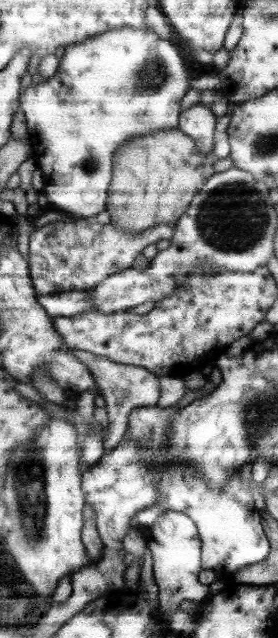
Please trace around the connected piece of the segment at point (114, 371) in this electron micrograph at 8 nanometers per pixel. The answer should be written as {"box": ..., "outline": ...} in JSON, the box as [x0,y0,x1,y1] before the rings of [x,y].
{"box":[71,350,161,454],"outline":[[[71,350],[71,354],[80,363],[84,363],[94,376],[100,395],[103,396],[108,410],[109,423],[103,435],[104,454],[110,454],[116,448],[122,438],[125,437],[125,429],[128,425],[128,416],[134,407],[156,406],[161,396],[159,376],[150,373],[147,369],[133,365],[114,363],[106,357],[98,357],[86,350]]]}

